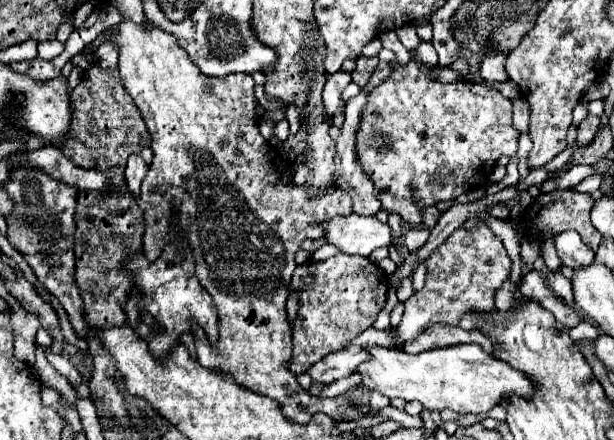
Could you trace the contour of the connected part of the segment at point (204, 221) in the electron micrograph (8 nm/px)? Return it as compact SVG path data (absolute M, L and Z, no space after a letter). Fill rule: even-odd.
M122 20L118 26L120 34L110 36L110 42L120 46L118 68L122 84L142 112L142 118L152 136L150 148L154 152L154 160L142 182L142 196L138 200L138 206L146 218L144 254L150 262L154 262L170 242L170 234L180 234L192 246L198 280L214 298L218 310L220 336L216 348L208 342L200 326L192 322L198 362L206 368L218 368L248 390L280 402L284 416L290 420L308 422L316 412L338 416L338 420L362 418L364 414L360 414L358 408L350 404L346 394L332 400L312 398L302 390L296 376L286 368L286 360L292 354L292 326L286 314L286 298L290 278L296 268L294 254L306 238L318 240L324 236L324 220L352 214L350 194L342 188L334 188L332 192L326 192L326 196L308 200L306 188L294 185L291 170L286 171L284 161L281 161L281 172L278 172L276 156L280 158L280 154L268 140L260 136L258 130L252 76L228 74L226 78L208 78L200 74L196 64L178 46L172 34L164 34L152 24L144 28L132 20Z

